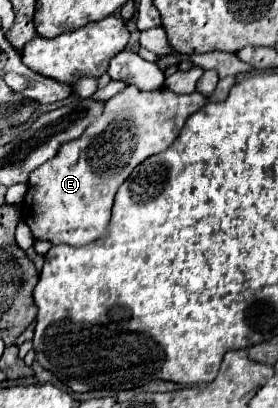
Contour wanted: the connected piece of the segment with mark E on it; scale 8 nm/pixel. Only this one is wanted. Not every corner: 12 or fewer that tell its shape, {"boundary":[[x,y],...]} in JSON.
{"boundary":[[126,86],[30,172],[34,238],[86,246],[114,196],[194,112],[226,100]]}

